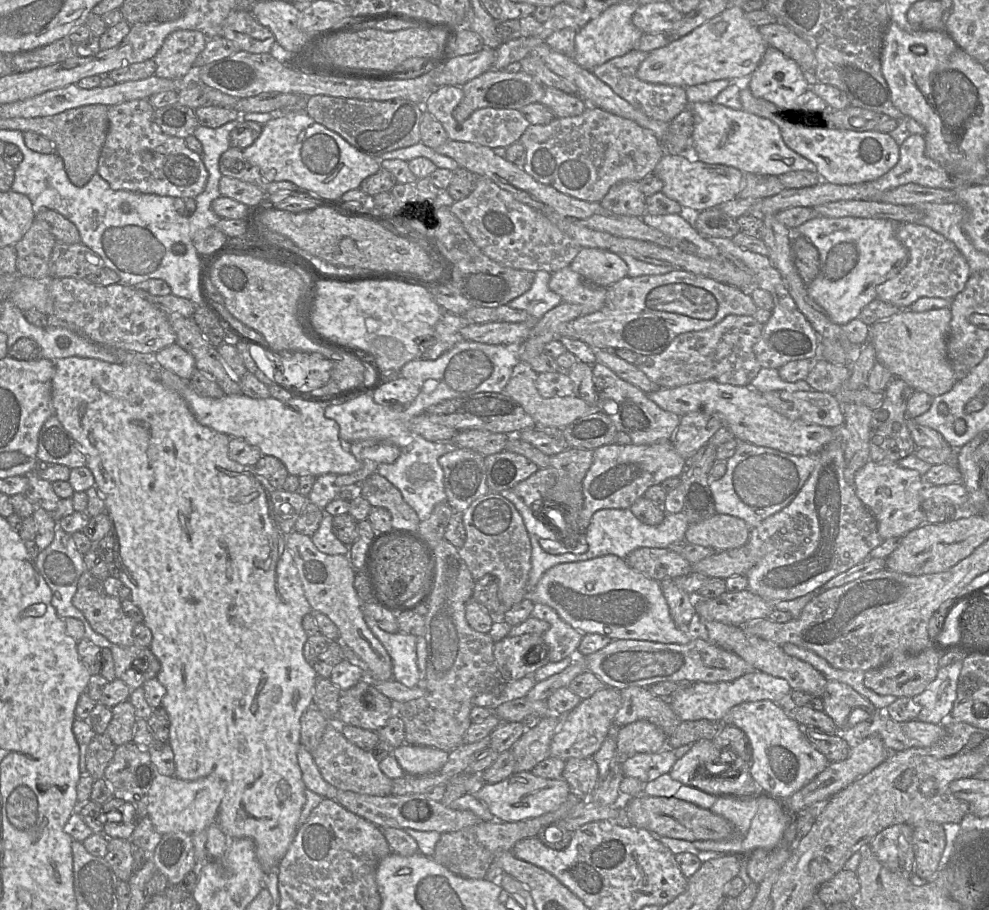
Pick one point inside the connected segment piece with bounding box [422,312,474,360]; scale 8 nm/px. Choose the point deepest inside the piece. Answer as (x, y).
(447, 333)

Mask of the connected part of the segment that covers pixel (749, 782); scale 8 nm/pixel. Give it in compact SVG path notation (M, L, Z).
M701 739L693 743L690 750L678 759L673 765L670 776L684 785L696 787L706 793L719 796L737 796L747 797L748 795L759 790L759 786L753 779L749 767L736 757L736 761L732 760L731 767L716 768L714 763L717 761L723 749L717 747L712 740Z

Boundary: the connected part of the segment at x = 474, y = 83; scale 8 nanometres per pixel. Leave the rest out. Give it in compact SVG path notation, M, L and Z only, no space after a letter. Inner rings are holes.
M519 62L509 66L511 70L490 69L471 79L461 88L463 99L453 111L458 122L466 120L475 110L481 108L517 109L540 102L544 93L544 86L531 75L521 71Z

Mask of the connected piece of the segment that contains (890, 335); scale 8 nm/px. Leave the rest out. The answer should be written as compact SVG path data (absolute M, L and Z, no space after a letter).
M950 307L933 308L924 312L901 309L900 312L889 318L870 325L868 341L874 347L876 361L884 365L892 373L893 377L903 379L914 391L923 391L932 397L950 391L957 382L947 356L946 346L951 317Z

